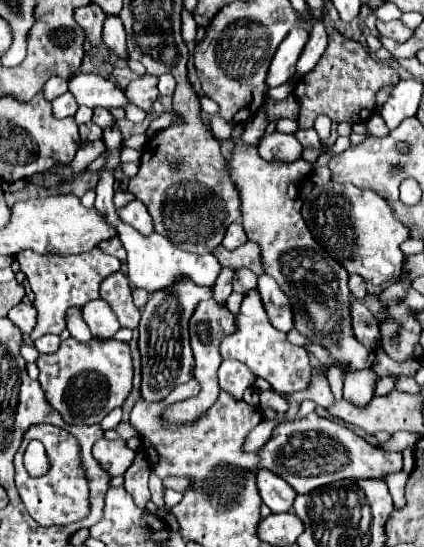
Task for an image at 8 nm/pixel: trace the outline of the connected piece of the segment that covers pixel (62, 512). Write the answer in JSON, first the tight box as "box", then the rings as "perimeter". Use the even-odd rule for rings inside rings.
{"box":[16,424,90,526],"perimeter":[[[52,424],[44,426],[32,426],[28,434],[24,436],[24,442],[16,454],[16,488],[20,492],[20,498],[28,510],[28,514],[40,522],[40,526],[62,526],[62,524],[72,524],[88,516],[90,512],[90,500],[88,500],[88,480],[86,472],[80,460],[80,444],[78,440]],[[30,440],[40,440],[46,448],[46,454],[50,458],[50,472],[42,478],[32,478],[26,468],[24,468],[24,452]]]}

